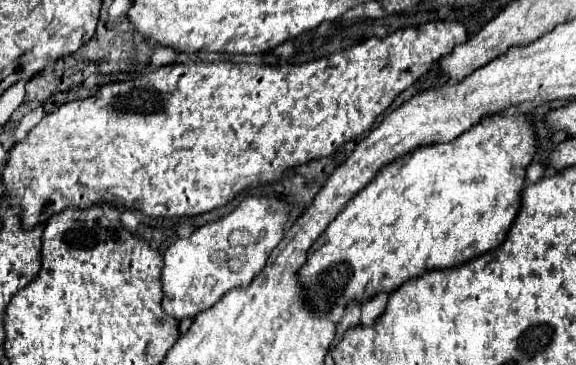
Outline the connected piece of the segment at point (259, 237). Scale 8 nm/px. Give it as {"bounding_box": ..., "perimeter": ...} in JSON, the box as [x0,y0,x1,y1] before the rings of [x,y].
{"bounding_box":[162,196,292,320],"perimeter":[[[244,196],[230,214],[204,224],[190,238],[180,238],[164,254],[164,300],[162,308],[176,320],[194,318],[214,306],[228,290],[248,286],[266,266],[270,252],[278,246],[288,224],[292,204],[278,196]]]}

